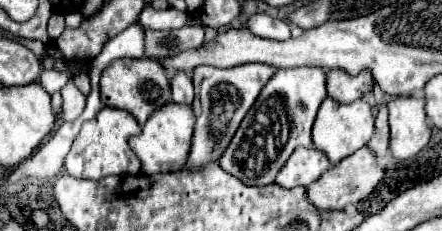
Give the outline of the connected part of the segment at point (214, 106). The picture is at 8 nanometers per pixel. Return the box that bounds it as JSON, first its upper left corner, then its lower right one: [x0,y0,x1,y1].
[181,64,275,172]

